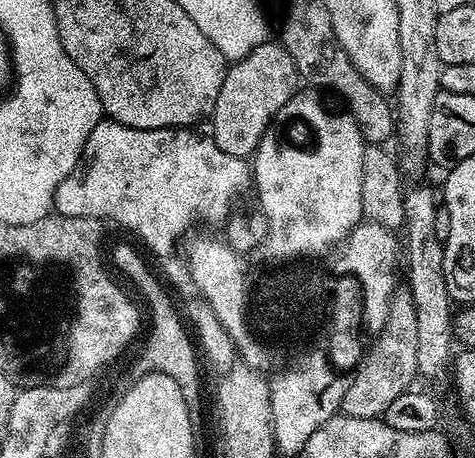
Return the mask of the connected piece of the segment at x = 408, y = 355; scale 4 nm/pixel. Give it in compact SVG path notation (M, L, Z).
M397 292L393 302L392 309L388 312L388 321L384 328L379 330L379 339L374 347L370 347L365 359L360 367L353 374L348 382L345 398L340 404L341 414L345 417L352 418L370 418L377 420L383 416L383 413L398 397L398 395L407 392L413 385L412 381L417 380L419 369L418 363L418 325L414 319L414 303L407 292Z

